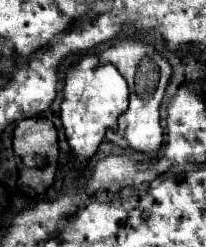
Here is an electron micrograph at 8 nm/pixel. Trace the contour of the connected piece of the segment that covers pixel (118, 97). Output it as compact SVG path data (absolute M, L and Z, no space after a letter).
M88 55L78 65L70 67L64 85L64 99L62 99L62 125L66 131L66 139L70 149L74 151L76 167L82 169L88 159L96 153L104 133L110 125L116 125L118 115L126 111L128 105L128 85L124 77L118 73L114 65L100 65L98 57Z

